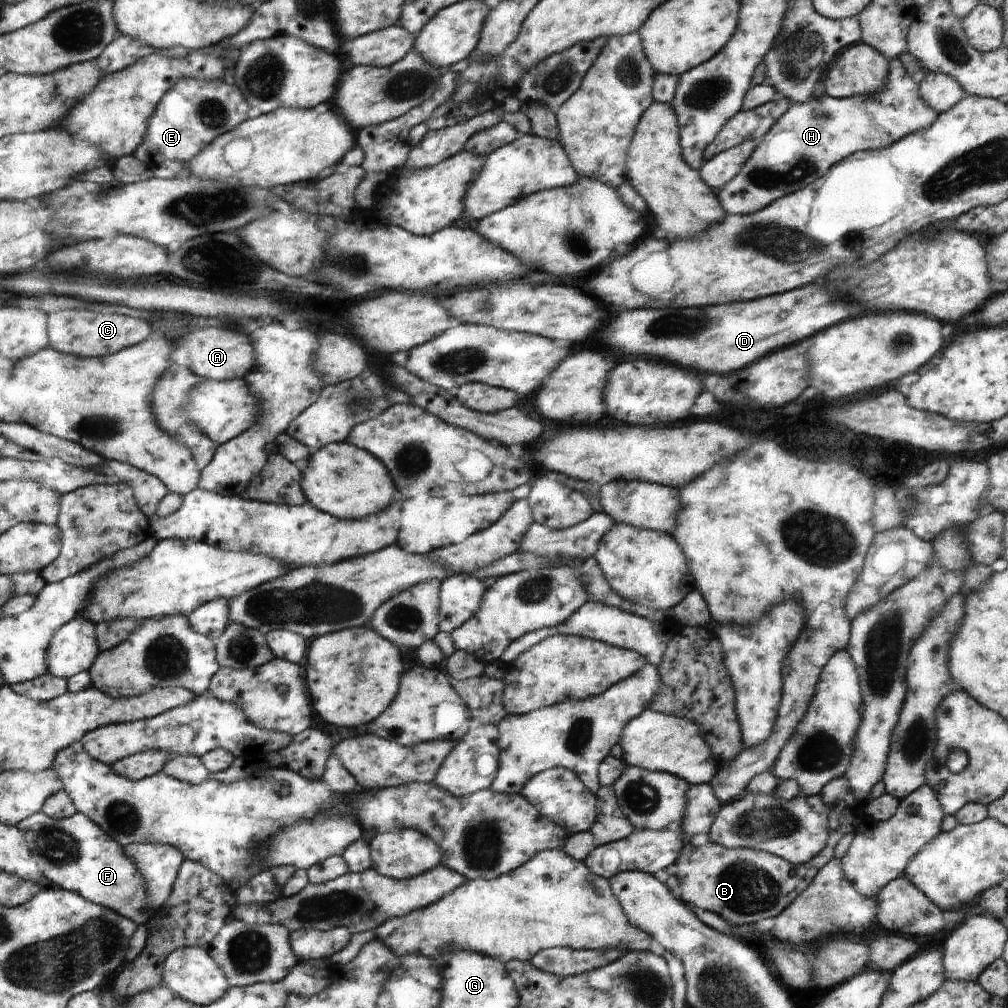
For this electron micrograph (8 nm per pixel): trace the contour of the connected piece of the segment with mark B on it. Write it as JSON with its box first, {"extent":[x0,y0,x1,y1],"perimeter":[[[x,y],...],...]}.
{"extent":[674,823,860,926],"perimeter":[[[860,823],[852,826],[838,826],[832,830],[832,844],[808,863],[794,865],[769,852],[751,848],[724,848],[724,845],[707,842],[693,846],[687,842],[674,862],[681,898],[693,907],[710,910],[724,918],[731,926],[754,924],[762,918],[780,914],[790,902],[812,882],[814,876],[832,857],[836,844],[844,834],[858,830]]]}

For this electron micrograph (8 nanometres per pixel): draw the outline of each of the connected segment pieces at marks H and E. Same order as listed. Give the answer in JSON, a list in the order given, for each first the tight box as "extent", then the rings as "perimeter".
[{"extent":[718,59,937,215],"perimeter":[[[892,59],[886,88],[872,96],[836,98],[823,92],[820,100],[791,105],[758,142],[739,174],[718,190],[720,204],[731,215],[762,211],[780,197],[822,178],[835,164],[854,152],[890,147],[904,136],[930,127],[937,116],[920,96],[920,85],[912,80],[903,61]]]},{"extent":[136,78,249,169],"perimeter":[[[184,78],[160,102],[156,114],[150,120],[148,136],[136,154],[152,169],[158,168],[166,160],[190,162],[200,156],[214,140],[238,128],[249,118],[249,110],[244,92],[236,84],[229,84],[224,79]]]}]

